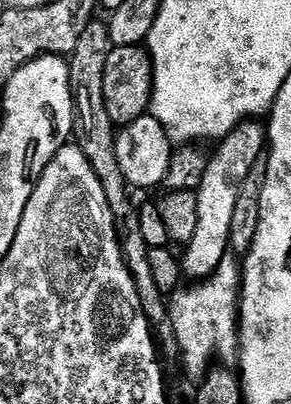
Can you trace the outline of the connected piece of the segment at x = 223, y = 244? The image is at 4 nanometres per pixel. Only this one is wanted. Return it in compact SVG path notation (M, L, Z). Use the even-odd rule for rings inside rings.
M249 120L239 125L221 139L220 148L205 165L202 184L196 191L198 198L198 227L190 243L185 247L182 268L185 274L200 282L211 276L220 266L224 256L230 252L230 227L234 220L234 209L238 204L242 188L254 168L261 161L267 147L267 127L258 120Z

